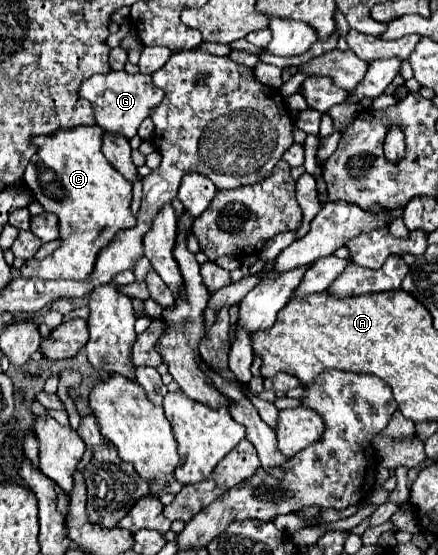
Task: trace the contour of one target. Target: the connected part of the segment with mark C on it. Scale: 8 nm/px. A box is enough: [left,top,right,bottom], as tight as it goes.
[21,126,137,280]

